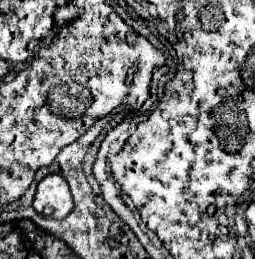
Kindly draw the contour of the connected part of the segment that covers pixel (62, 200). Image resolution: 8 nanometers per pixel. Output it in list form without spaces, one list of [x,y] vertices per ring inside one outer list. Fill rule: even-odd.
[[[46,175],[38,183],[36,199],[34,199],[34,209],[42,213],[46,205],[54,207],[54,219],[64,219],[72,211],[72,193],[68,189],[68,183],[62,175]]]

